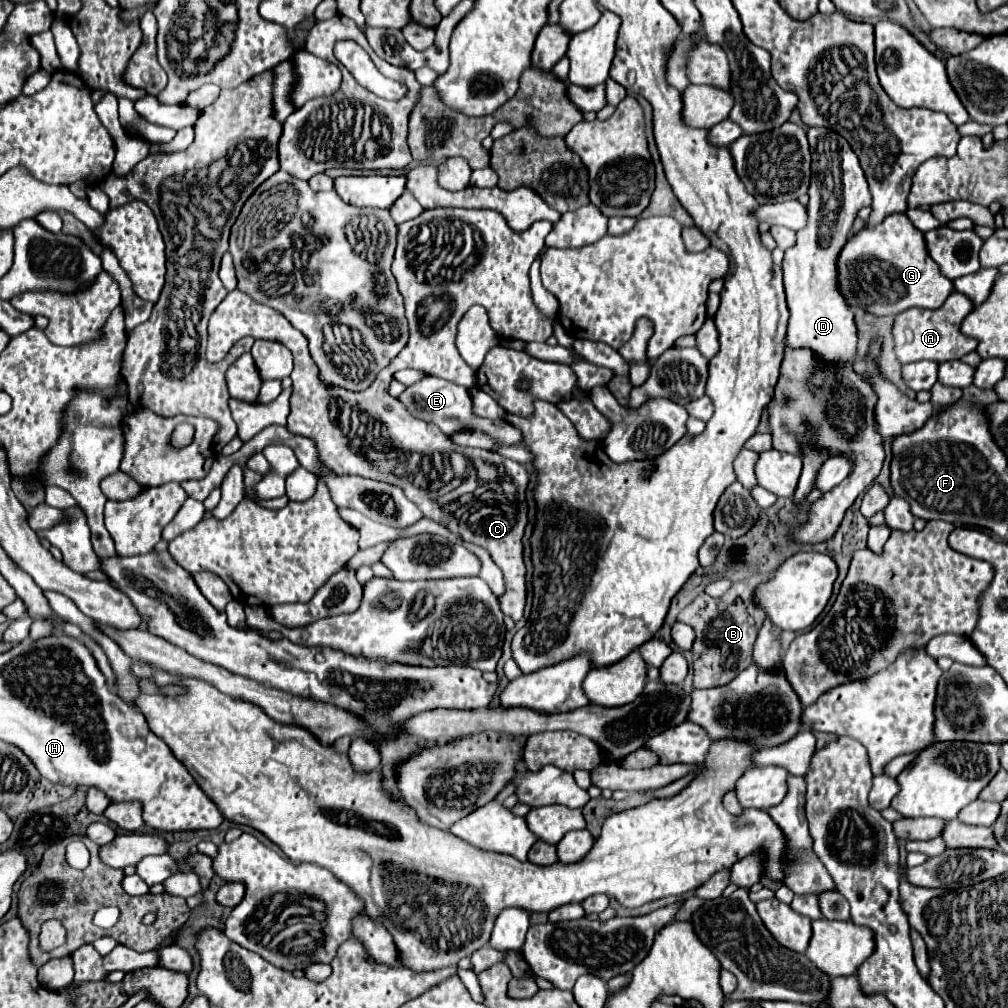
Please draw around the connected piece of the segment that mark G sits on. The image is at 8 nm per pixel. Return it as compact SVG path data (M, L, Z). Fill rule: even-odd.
M905 213L887 215L875 227L865 225L839 253L839 291L849 307L863 307L875 317L899 315L909 307L937 309L953 291L953 283L941 275L929 257L923 233Z

